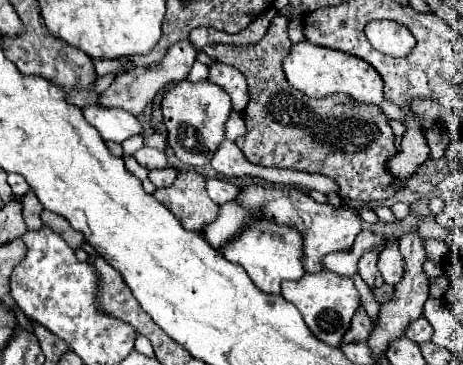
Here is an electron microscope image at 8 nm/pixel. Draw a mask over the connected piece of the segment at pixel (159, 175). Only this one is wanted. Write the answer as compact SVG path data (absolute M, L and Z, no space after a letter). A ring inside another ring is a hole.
M166 167L166 169L154 169L154 171L150 171L150 175L148 175L148 179L156 185L156 187L168 187L168 185L172 185L172 181L176 179L176 169L174 167Z

